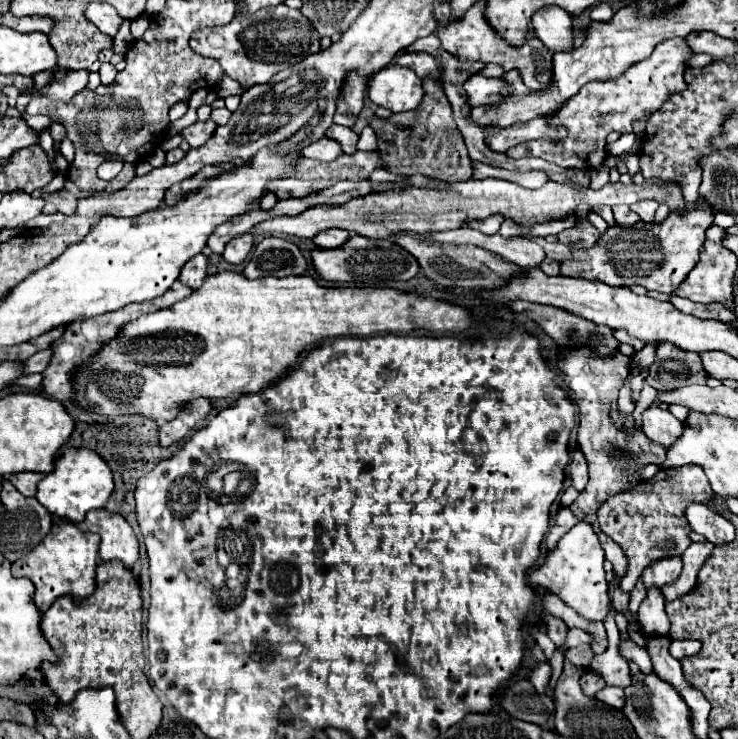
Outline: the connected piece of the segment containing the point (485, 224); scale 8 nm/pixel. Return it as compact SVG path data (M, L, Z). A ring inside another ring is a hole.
M490 216L490 218L484 218L484 220L470 220L466 226L480 230L482 234L496 234L502 222L504 222L502 216Z

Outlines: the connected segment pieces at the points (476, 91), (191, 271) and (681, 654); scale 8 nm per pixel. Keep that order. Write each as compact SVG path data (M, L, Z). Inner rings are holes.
M480 74L470 76L464 82L464 90L468 92L470 106L474 104L490 104L498 92L502 92L502 80L500 78L484 78Z
M198 254L198 256L194 256L194 260L188 260L188 262L184 264L178 280L180 280L182 284L186 284L188 288L196 290L196 288L202 284L202 280L206 278L206 274L208 274L208 272L206 272L206 266L208 266L208 258L206 258L204 254Z
M674 640L670 646L670 654L674 658L686 658L686 656L694 656L698 652L698 642L696 640Z

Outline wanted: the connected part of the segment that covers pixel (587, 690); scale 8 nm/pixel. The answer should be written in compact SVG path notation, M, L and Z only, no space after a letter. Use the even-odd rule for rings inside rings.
M586 672L582 678L580 678L580 686L582 686L582 692L590 698L596 696L596 692L600 692L606 684L602 684L602 680L598 680L598 676L594 676L594 672Z

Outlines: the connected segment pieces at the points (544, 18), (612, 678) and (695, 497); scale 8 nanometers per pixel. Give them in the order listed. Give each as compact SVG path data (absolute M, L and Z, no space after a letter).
M542 8L542 12L534 14L532 26L550 52L568 52L574 48L572 18L562 8Z
M608 636L608 650L600 656L594 656L590 662L590 668L598 672L608 686L626 688L630 686L630 668L628 664L618 656L618 636Z
M696 464L660 470L652 480L644 480L634 490L610 496L598 510L598 524L606 536L624 546L624 552L628 556L630 566L622 578L620 588L630 592L650 562L682 556L684 550L692 544L692 528L686 520L686 508L694 502L712 504L714 498L716 494L710 488L706 474Z

